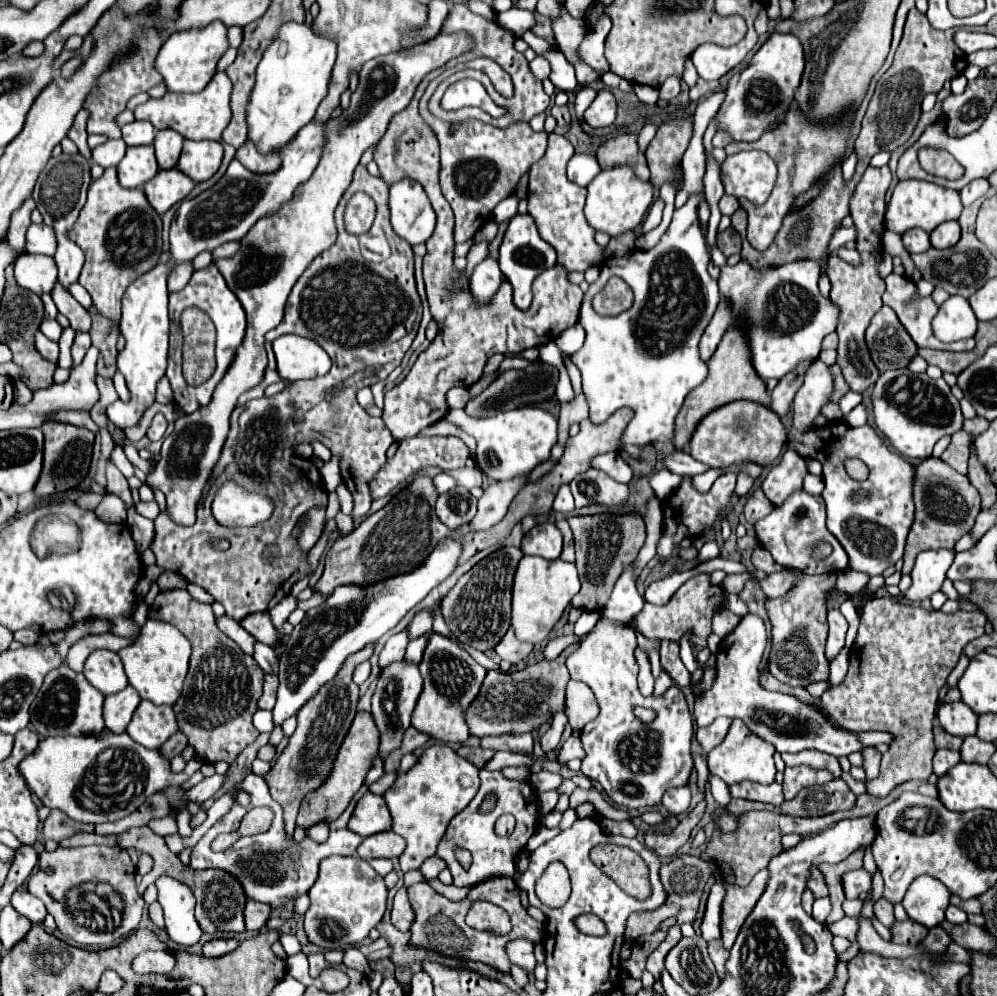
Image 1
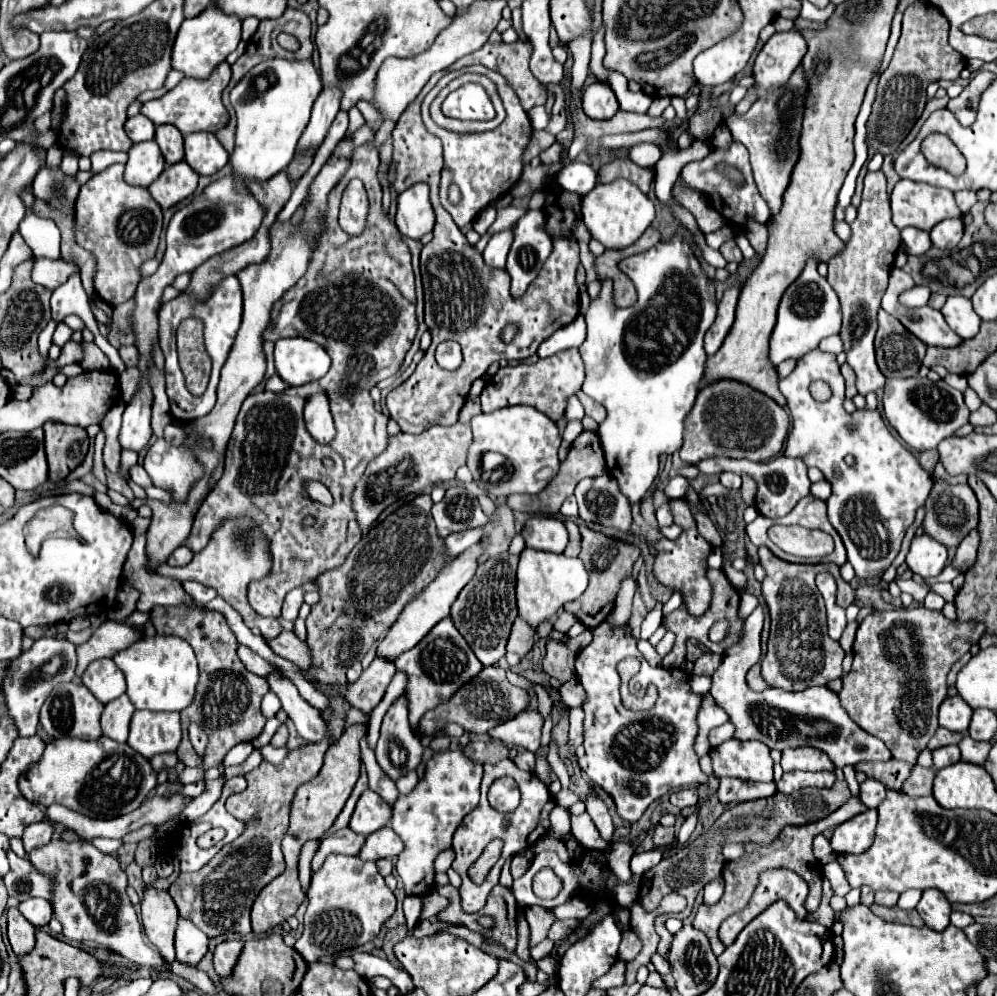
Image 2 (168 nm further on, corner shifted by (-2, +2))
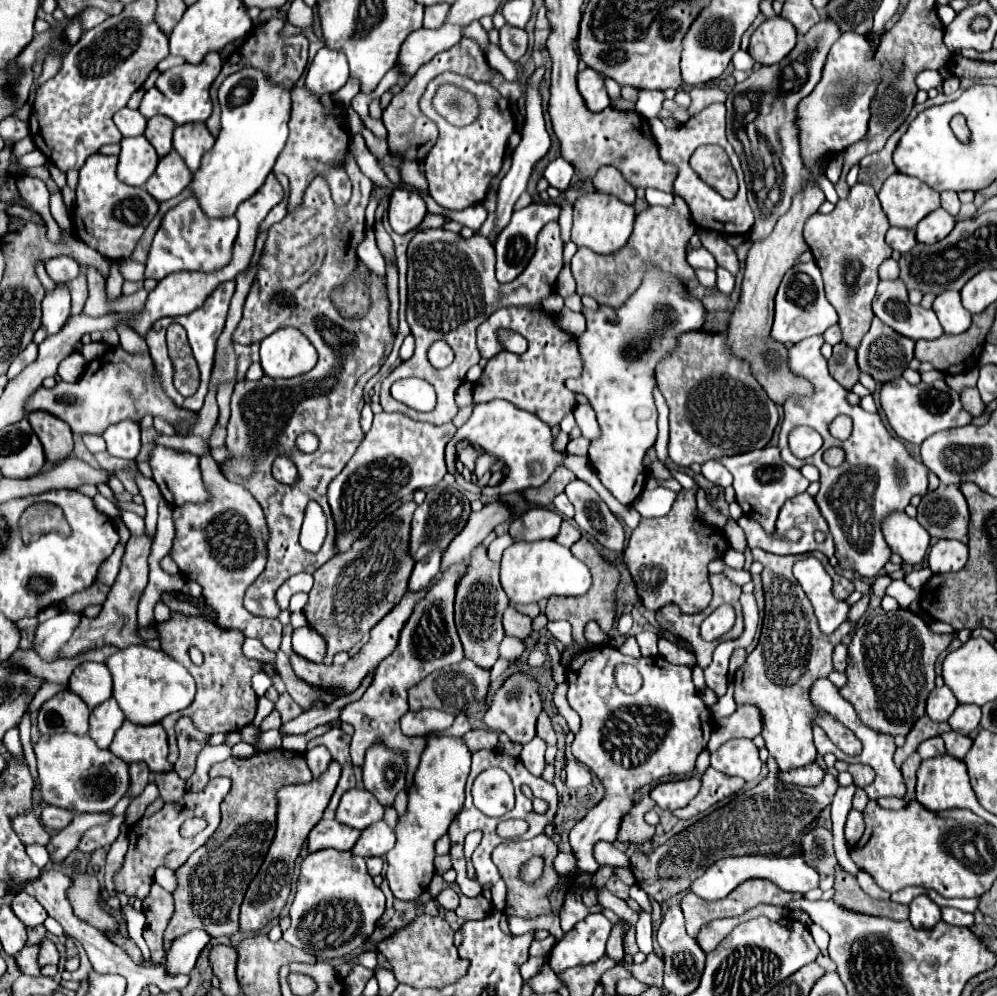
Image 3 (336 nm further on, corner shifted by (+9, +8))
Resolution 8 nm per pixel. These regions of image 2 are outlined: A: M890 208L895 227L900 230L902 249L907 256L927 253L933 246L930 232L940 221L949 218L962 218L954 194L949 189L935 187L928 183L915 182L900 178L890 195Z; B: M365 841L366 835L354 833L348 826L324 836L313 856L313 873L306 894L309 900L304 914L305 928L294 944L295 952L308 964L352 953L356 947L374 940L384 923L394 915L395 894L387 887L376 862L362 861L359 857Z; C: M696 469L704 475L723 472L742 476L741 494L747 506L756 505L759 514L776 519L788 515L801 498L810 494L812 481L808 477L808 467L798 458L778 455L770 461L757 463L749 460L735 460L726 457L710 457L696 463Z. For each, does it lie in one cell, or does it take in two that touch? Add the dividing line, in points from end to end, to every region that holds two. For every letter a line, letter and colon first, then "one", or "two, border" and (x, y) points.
A: two, border (900, 230), (907, 226), (914, 226), (929, 232)
B: two, border (358, 856), (332, 853), (313, 872)
C: two, border (741, 475), (743, 473), (748, 474), (755, 481), (755, 504)

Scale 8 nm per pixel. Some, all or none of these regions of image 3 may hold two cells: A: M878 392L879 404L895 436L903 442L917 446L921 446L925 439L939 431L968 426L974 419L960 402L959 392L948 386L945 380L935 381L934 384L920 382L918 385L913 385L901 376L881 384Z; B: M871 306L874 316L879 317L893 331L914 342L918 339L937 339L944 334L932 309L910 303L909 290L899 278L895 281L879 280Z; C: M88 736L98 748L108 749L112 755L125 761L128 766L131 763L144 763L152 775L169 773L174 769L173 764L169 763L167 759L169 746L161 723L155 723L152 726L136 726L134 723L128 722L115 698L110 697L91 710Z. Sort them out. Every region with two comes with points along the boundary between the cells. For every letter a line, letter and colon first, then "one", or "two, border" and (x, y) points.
A: one
B: one
C: two, border (125, 720), (113, 734), (108, 748)

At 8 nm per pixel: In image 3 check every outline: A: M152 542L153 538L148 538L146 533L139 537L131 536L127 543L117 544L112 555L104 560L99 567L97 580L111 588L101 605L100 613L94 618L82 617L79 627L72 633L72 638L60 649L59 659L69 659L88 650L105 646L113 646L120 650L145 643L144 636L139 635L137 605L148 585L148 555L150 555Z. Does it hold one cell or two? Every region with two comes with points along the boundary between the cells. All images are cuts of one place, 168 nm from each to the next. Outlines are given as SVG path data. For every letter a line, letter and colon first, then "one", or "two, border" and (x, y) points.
A: two, border (125, 544), (120, 566), (111, 586)

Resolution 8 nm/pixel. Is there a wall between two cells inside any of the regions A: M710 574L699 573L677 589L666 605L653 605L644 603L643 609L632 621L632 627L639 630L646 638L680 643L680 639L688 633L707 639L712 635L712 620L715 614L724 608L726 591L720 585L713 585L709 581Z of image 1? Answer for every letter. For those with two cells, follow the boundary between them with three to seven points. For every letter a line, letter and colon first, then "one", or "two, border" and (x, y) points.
A: one

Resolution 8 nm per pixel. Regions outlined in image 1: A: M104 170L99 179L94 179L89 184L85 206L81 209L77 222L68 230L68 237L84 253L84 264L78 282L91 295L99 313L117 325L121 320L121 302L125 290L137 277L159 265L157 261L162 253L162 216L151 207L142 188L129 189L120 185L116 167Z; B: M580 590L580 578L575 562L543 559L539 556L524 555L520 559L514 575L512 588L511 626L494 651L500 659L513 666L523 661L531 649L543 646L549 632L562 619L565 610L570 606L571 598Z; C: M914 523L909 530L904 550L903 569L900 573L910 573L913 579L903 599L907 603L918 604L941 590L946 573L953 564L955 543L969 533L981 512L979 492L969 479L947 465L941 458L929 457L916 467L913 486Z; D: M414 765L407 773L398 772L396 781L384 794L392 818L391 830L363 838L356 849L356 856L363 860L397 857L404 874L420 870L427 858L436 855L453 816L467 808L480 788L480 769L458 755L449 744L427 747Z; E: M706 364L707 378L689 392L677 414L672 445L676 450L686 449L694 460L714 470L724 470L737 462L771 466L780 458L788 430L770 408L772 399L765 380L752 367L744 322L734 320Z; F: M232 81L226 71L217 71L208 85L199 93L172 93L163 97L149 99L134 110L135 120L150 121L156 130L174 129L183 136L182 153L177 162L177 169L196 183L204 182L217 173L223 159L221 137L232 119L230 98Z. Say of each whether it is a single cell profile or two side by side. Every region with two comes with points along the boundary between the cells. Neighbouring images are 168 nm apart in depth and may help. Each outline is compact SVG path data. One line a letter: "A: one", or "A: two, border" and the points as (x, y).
A: one
B: two, border (510, 628), (513, 629), (514, 634), (520, 640), (531, 642), (535, 646)
C: two, border (952, 550), (948, 548), (922, 550), (914, 559), (910, 573)
D: two, border (391, 830), (396, 832), (405, 841), (405, 846), (398, 858)
E: two, border (769, 406), (747, 399), (736, 399), (721, 404), (711, 410), (694, 427), (686, 449)
F: two, border (184, 140), (186, 138), (195, 140), (210, 139), (220, 142)

